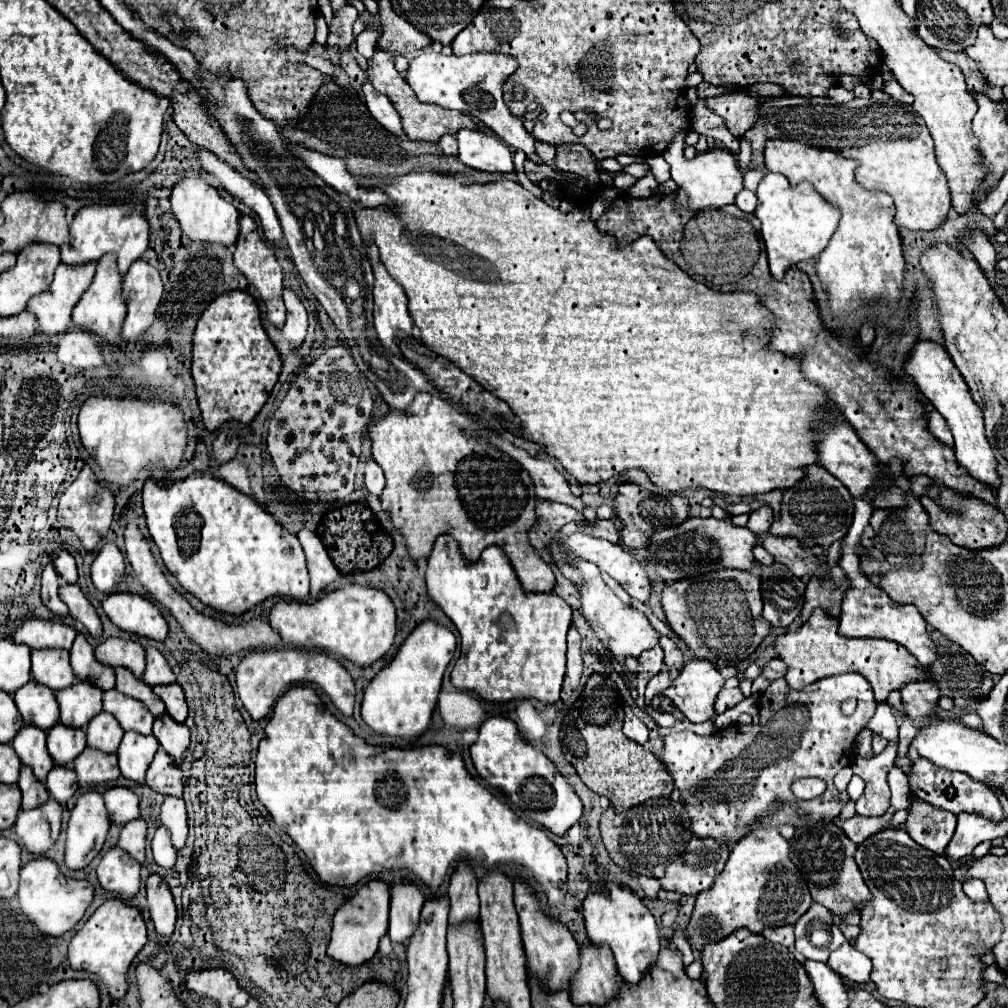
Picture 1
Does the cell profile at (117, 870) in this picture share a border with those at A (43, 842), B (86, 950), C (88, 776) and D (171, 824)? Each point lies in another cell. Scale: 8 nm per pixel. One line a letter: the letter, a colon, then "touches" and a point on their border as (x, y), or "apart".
A: apart
B: touches (122, 899)
C: apart
D: apart

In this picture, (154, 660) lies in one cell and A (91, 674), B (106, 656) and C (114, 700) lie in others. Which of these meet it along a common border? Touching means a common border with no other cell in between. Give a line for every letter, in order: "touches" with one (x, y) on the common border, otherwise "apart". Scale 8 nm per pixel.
A: apart
B: touches (145, 664)
C: apart

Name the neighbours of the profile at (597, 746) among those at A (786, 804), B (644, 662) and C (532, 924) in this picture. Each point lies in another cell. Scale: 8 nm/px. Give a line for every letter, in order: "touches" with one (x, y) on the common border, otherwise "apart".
A: touches (667, 771)
B: apart
C: apart

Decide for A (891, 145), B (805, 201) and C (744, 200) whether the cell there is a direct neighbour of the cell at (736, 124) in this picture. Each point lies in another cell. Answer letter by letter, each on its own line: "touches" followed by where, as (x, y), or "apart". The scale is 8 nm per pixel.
A: touches (755, 118)
B: apart
C: apart

